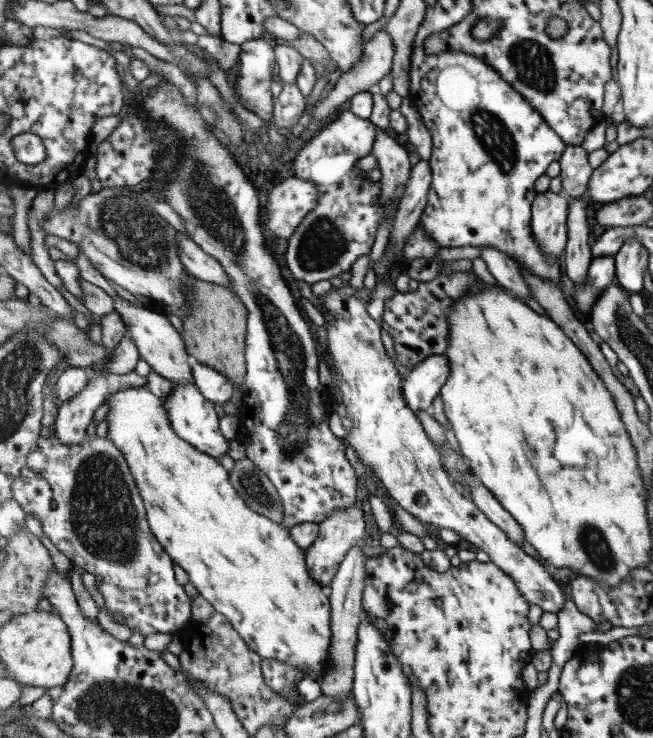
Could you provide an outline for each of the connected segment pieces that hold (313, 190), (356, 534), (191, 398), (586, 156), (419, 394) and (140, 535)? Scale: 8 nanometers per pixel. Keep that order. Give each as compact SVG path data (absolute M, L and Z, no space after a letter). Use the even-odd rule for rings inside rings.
M295 176L274 183L269 190L268 201L265 206L267 219L264 226L278 238L289 240L298 226L306 219L310 212L320 203L319 188L310 181L301 180Z
M359 504L350 506L350 508L340 508L336 510L329 519L322 522L319 530L319 537L316 542L306 550L307 569L314 576L315 581L319 581L323 588L329 590L335 575L339 572L341 561L347 557L347 553L359 545L363 548L365 556L372 558L379 554L384 554L387 549L381 544L376 547L365 545L365 532L367 532L367 520L365 520L365 509Z
M173 382L173 384L172 395L163 398L163 400L164 407L167 409L167 414L178 435L209 456L214 456L216 459L227 456L230 440L223 436L223 432L219 428L219 414L215 410L215 403L211 402L193 382L190 382L190 384Z
M567 144L558 162L561 166L559 177L563 182L563 193L569 198L587 196L594 172L590 163L590 152L578 144Z
M446 354L433 355L421 361L413 370L404 375L402 391L405 393L407 404L415 412L418 410L430 411L433 400L442 393L443 385L450 377L450 360Z
M55 434L53 437L43 439L40 437L38 445L30 451L27 459L26 467L22 470L20 477L14 484L14 499L24 508L26 515L36 517L42 526L42 531L52 541L53 545L67 557L72 565L84 569L85 572L94 575L98 591L104 598L105 605L111 612L113 618L115 614L122 614L126 626L132 633L142 634L144 637L149 634L159 633L176 633L183 629L192 620L192 599L185 592L183 586L179 586L179 582L175 580L175 564L170 554L163 548L161 542L152 532L150 522L147 519L146 505L142 497L142 493L138 487L138 481L135 480L134 473L130 471L130 465L121 448L106 437L84 438L79 444L62 444L62 440ZM35 472L42 472L41 478L35 476Z

